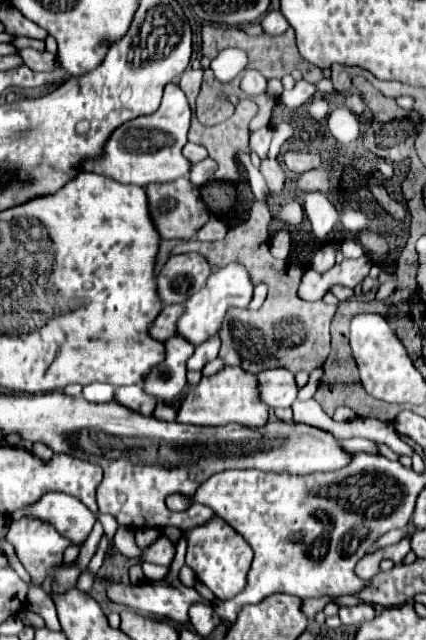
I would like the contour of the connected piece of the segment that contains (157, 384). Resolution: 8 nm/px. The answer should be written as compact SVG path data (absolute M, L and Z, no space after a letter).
M172 336L166 342L166 360L158 364L144 382L144 390L156 398L172 400L186 386L186 362L194 352L194 346L180 338Z

